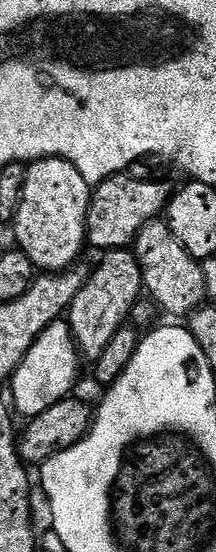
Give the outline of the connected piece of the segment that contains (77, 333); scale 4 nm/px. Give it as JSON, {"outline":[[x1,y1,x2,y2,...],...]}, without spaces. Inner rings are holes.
{"outline":[[117,248,107,251,102,258,98,265,93,265,85,286,70,303,68,313,70,333,74,335,74,340,78,344,81,359,87,362,96,361,100,354,104,354,104,346,108,346,108,341,116,335,116,330,120,330,127,323,134,305,139,303,141,296,138,295,143,295,144,292,140,262,133,251]]}

